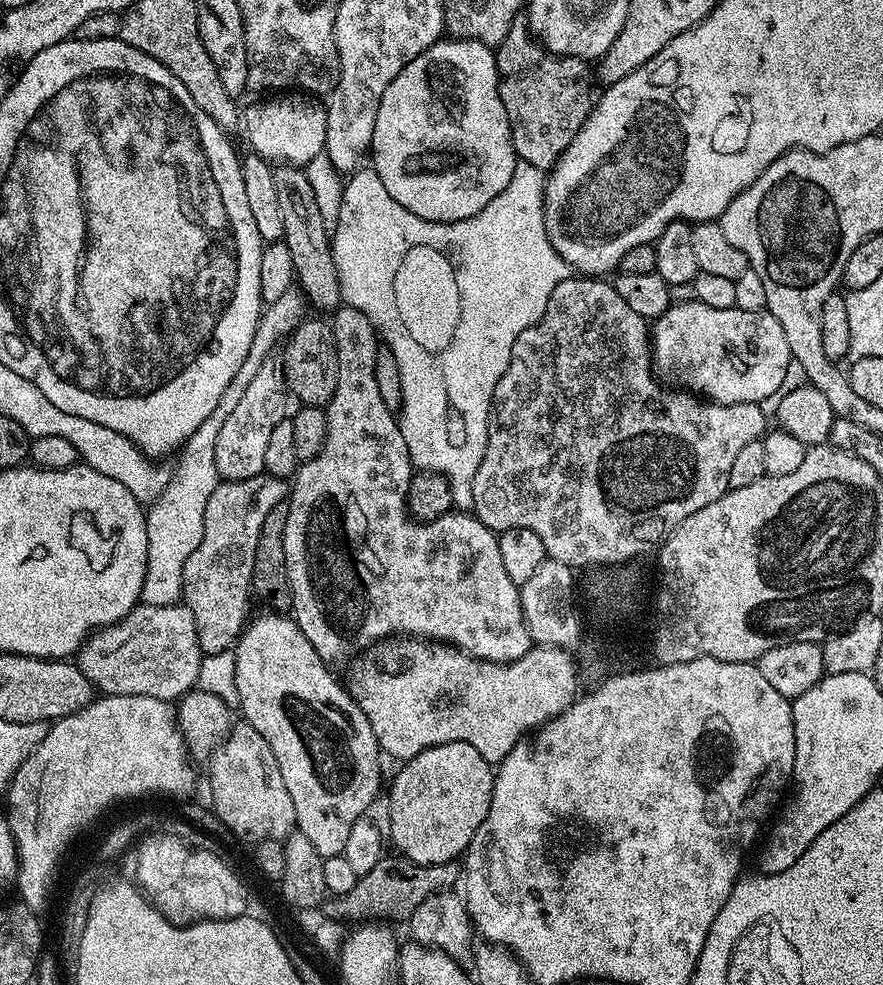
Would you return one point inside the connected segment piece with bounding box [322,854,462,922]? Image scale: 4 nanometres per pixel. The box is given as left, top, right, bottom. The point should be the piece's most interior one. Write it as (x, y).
(396, 887)

